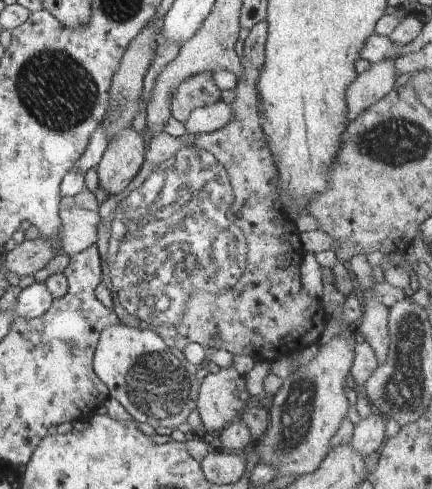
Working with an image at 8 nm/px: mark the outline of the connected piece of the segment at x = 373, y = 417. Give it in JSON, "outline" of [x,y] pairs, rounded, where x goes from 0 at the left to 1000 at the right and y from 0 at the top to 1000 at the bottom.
{"outline":[[[863,840],[850,855],[836,857],[817,881],[815,912],[850,937],[884,912],[891,892],[894,855]]]}

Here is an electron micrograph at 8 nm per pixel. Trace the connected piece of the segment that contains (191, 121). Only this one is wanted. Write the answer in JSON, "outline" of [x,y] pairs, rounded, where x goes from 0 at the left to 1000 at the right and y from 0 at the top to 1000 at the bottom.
{"outline":[[[505,204],[488,215],[451,221],[426,254],[433,274],[465,276],[468,272],[500,270],[542,243],[544,231],[537,215]]]}

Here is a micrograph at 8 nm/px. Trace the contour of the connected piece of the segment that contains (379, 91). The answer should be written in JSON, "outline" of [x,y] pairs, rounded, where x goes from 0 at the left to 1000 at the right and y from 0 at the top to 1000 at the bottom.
{"outline":[[[907,121],[863,131],[847,147],[826,149],[822,166],[801,186],[808,249],[896,194],[919,160]]]}

